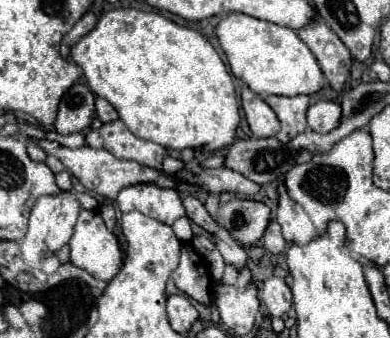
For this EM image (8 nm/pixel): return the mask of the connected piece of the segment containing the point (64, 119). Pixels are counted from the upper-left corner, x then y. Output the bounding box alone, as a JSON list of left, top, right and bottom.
[55,82,95,134]

